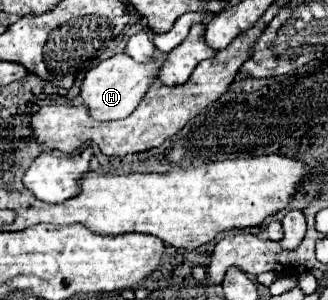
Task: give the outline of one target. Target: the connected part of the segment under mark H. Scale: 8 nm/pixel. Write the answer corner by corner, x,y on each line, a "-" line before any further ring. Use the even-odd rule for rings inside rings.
158,52
158,60
154,60
152,66
140,66
128,54
116,54
108,60
102,60
98,66
86,72
84,82
80,86
80,98
94,120
102,120
102,122
122,120
136,110
138,102
144,98
146,90
152,86
160,66
162,66
160,52

